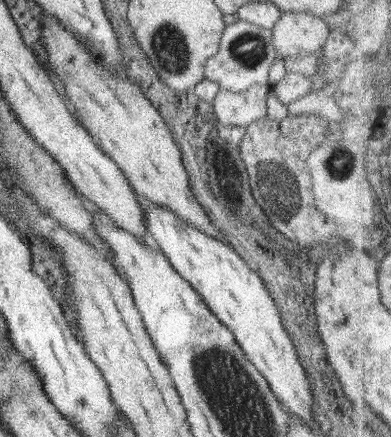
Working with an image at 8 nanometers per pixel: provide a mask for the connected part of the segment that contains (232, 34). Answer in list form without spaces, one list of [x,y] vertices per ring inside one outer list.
[[[240,19],[225,26],[217,53],[205,62],[205,75],[230,92],[243,92],[256,85],[268,85],[269,67],[275,59],[276,47],[270,27],[253,25]]]

